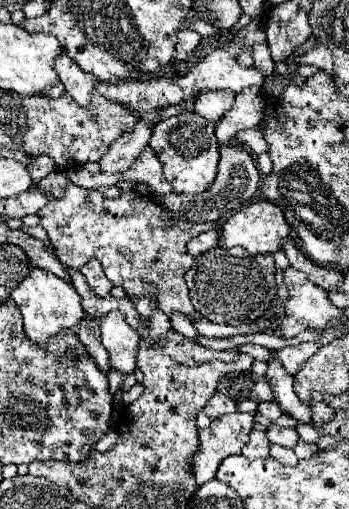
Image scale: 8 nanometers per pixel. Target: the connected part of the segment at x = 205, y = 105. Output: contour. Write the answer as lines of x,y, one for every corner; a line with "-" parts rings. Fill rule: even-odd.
218,90
218,92
204,92
196,98
194,110
202,114
206,120
212,120
214,124
224,118
224,114
234,104
234,92
230,90

